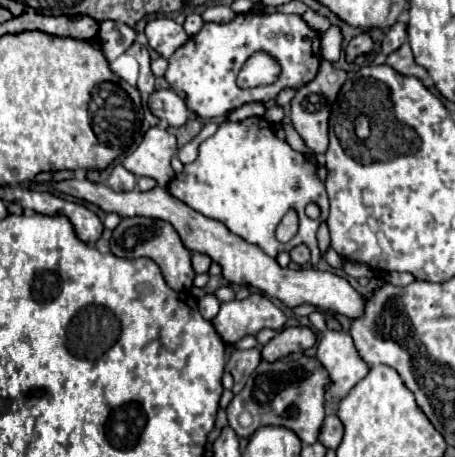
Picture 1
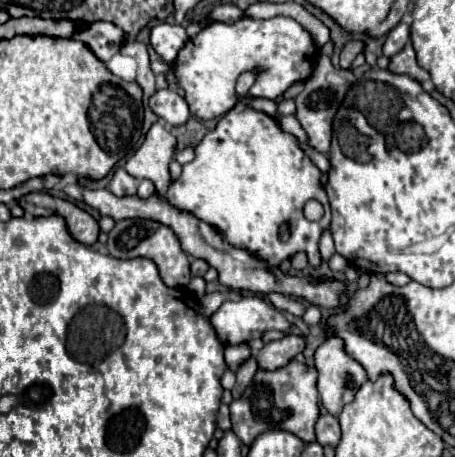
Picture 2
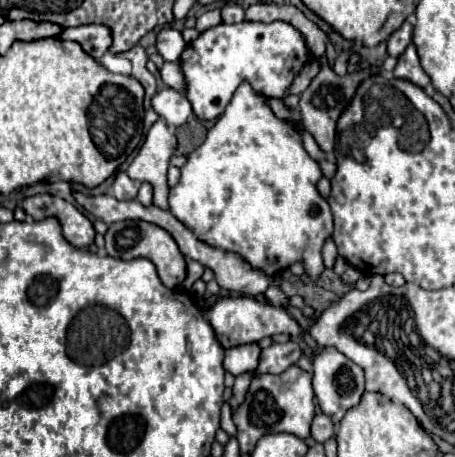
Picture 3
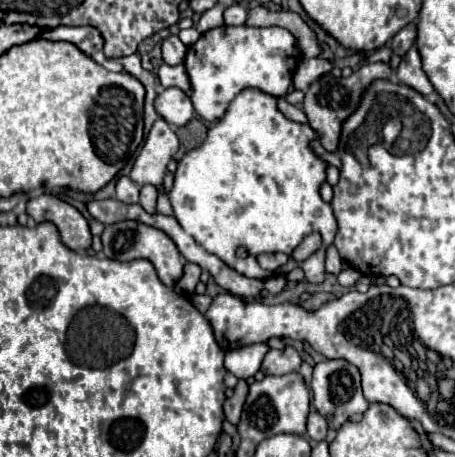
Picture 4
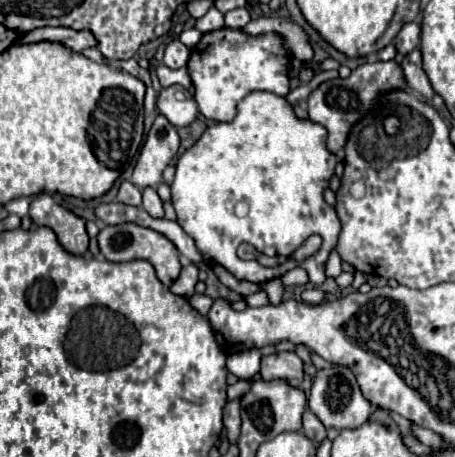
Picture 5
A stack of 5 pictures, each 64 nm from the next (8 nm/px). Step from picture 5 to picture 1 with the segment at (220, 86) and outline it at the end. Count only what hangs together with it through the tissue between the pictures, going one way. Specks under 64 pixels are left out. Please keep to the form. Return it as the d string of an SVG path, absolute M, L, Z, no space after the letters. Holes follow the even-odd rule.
M250 10L246 14L236 14L236 18L232 18L226 24L204 24L204 28L188 38L186 44L182 44L170 58L168 58L168 70L166 70L166 82L176 90L176 92L184 92L186 94L186 106L196 112L200 118L220 118L226 116L228 112L240 108L242 104L248 102L270 102L276 98L276 94L284 88L302 88L304 84L308 84L310 80L314 80L318 66L320 66L320 34L318 30L310 28L300 14L282 14L282 12L260 12L260 10ZM258 50L264 50L268 54L272 54L278 64L282 66L282 74L280 78L272 84L272 86L260 86L260 88L250 88L250 90L242 90L236 86L236 76L242 68L242 64Z

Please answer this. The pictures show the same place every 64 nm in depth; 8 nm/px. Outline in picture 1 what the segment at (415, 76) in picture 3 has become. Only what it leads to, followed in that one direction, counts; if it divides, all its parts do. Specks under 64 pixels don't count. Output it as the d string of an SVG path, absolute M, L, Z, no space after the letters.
M402 44L396 52L390 54L390 56L388 56L388 66L392 66L392 68L394 68L396 72L400 72L400 74L416 76L416 78L420 78L420 80L424 80L424 78L428 76L428 72L414 62L410 44Z

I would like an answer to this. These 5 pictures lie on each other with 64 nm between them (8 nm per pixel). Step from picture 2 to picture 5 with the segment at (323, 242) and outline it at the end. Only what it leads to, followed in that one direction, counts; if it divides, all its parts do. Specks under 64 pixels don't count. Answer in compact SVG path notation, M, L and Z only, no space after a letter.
M332 250L328 256L328 262L326 262L326 276L336 278L336 276L340 276L340 272L342 272L342 260L340 260L338 252Z

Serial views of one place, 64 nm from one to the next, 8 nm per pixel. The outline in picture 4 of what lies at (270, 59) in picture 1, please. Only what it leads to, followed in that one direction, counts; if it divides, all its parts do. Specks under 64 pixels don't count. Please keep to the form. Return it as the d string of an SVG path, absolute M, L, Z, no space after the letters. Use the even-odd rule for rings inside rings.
M244 88L236 100L228 106L226 114L208 130L206 140L184 154L184 158L178 164L174 188L170 190L170 204L174 208L174 216L180 222L180 226L208 252L220 256L226 264L230 264L234 270L238 270L244 276L250 278L270 278L272 274L288 274L292 268L300 266L306 274L306 280L312 284L318 284L324 280L324 252L334 242L336 236L336 218L330 208L320 198L320 184L326 180L326 162L320 160L312 148L310 142L316 140L318 134L308 124L298 124L288 120L278 108L276 98L270 94L264 94L256 88ZM312 232L318 232L322 236L322 246L308 256L302 262L296 262L292 258L294 248ZM236 248L246 248L246 258L236 258ZM254 250L262 252L284 252L288 256L288 262L278 268L276 272L262 270L258 260L254 258Z

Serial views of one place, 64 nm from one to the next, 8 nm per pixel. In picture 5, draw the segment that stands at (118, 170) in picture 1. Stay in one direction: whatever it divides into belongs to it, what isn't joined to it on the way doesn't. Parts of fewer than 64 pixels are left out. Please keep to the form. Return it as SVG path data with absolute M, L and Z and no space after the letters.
M124 180L120 184L120 190L118 190L118 202L128 204L128 206L140 206L142 204L142 192L140 192L140 188L136 188L132 182Z

